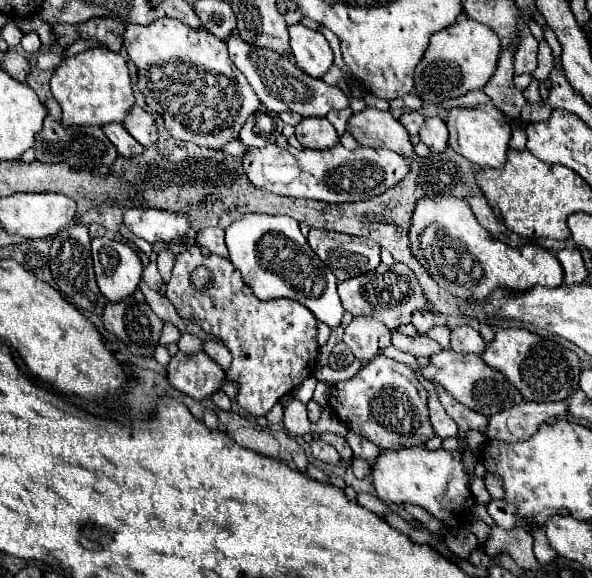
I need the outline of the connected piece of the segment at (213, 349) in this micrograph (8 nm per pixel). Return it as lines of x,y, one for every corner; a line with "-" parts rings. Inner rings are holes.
204,341
204,343
202,343
202,351
204,351
206,355
210,355
222,369
230,367
230,363
232,363
230,351
228,351
222,343
218,343
218,341

